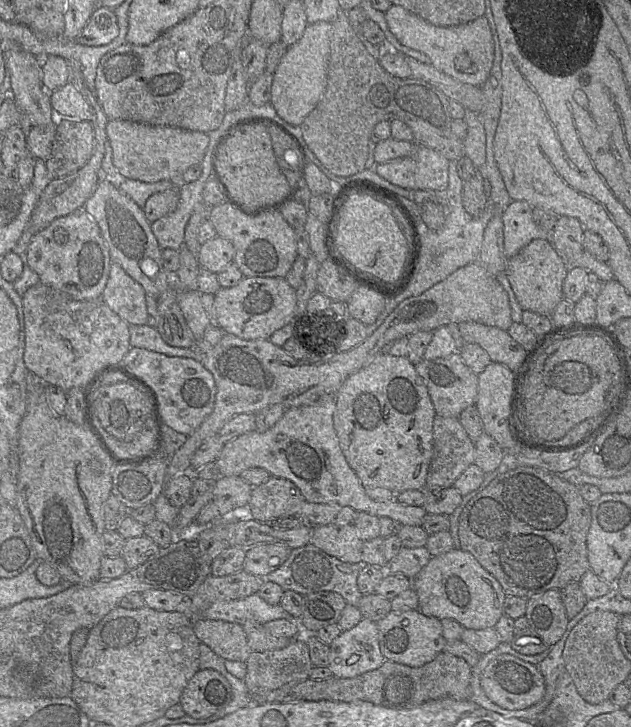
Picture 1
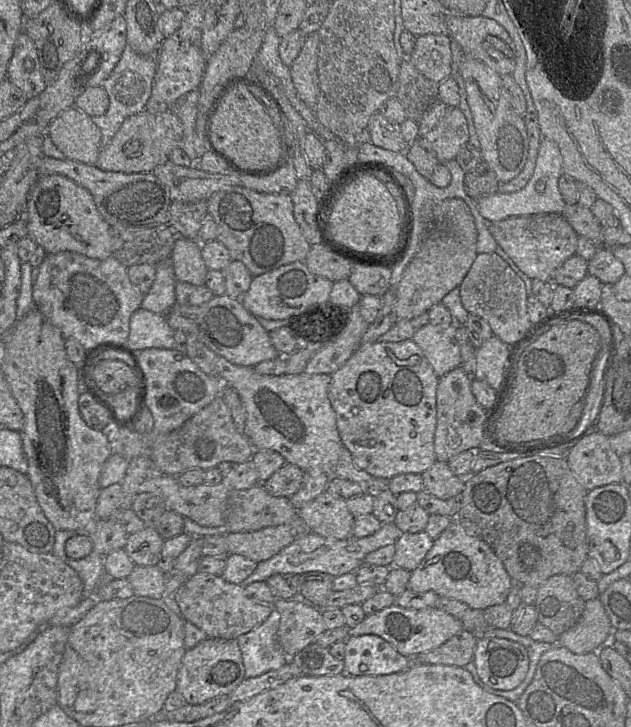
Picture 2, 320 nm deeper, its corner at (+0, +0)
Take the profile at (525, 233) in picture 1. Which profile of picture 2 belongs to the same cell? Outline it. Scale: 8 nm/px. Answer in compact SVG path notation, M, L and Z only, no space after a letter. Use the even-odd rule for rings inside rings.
M542 138L535 168L527 184L516 192L495 193L477 201L478 212L490 223L507 218L541 213L563 214L566 207L559 189L558 179L563 173L562 156L559 147L550 139Z

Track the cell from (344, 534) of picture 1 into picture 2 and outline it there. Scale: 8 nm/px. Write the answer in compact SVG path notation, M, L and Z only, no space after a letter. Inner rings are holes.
M326 490L305 503L299 514L311 533L337 540L353 536L355 517L349 511L346 500Z

